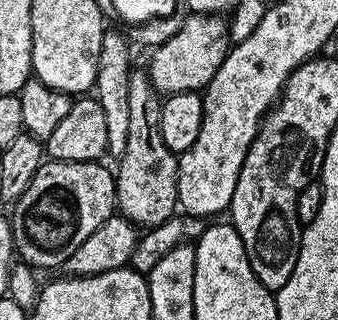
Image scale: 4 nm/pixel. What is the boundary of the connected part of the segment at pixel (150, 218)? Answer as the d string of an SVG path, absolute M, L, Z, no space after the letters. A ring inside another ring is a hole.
M137 70L129 73L129 101L131 102L131 122L127 126L127 146L125 152L119 158L121 164L115 168L115 179L117 181L117 207L116 211L120 215L148 230L155 228L178 211L177 202L177 156L163 142L161 131L159 130L159 118L161 117L162 97L159 95L153 83L149 81L148 71Z

